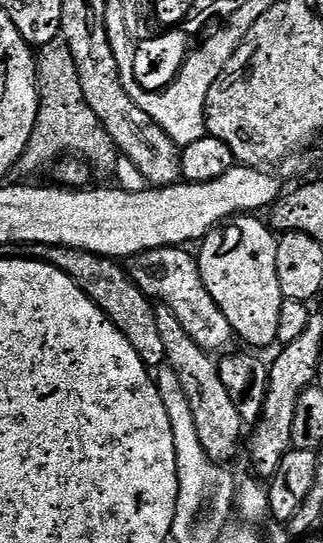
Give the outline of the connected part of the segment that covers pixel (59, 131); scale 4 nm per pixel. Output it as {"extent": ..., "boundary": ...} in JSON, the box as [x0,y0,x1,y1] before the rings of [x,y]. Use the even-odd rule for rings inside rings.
{"extent":[16,38,119,178],"boundary":[[[58,38],[40,45],[35,56],[37,62],[37,87],[41,98],[41,109],[37,115],[37,125],[31,134],[31,142],[17,163],[16,175],[33,178],[36,172],[56,165],[66,154],[80,156],[88,160],[98,173],[109,172],[119,161],[119,149],[99,122],[95,110],[87,106],[83,96],[83,82],[79,82],[79,66],[75,66],[75,54],[64,38]]]}

